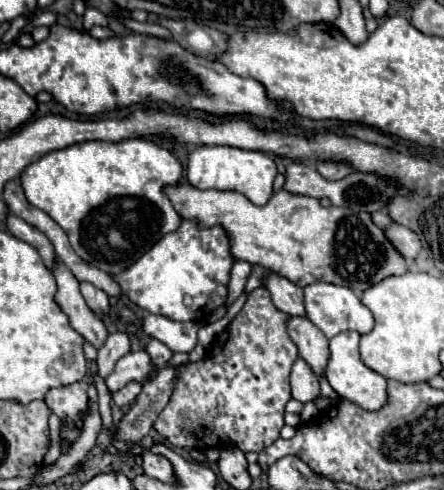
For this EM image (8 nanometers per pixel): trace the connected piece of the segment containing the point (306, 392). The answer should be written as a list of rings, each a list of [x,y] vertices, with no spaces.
[[[297,358],[291,370],[291,396],[299,402],[311,402],[319,394],[319,378],[303,358]]]

